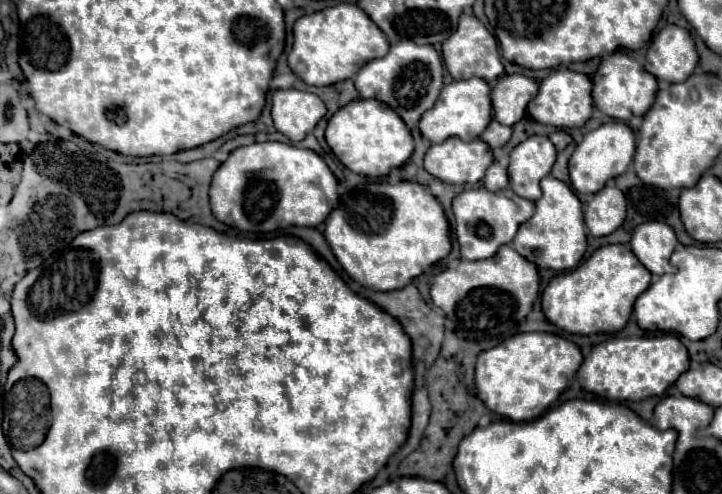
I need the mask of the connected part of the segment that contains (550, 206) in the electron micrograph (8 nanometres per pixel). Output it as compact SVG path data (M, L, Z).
M545 176L541 180L541 190L543 196L535 202L535 214L519 226L513 238L513 248L521 252L521 256L525 256L529 262L541 268L571 270L581 262L587 248L587 232L581 202L565 182L553 176Z

